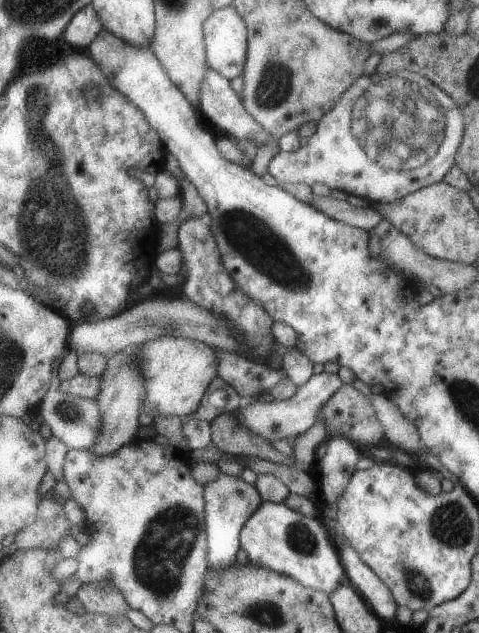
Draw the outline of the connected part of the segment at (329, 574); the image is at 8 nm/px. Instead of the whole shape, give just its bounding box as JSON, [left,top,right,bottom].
[242,501,351,594]

